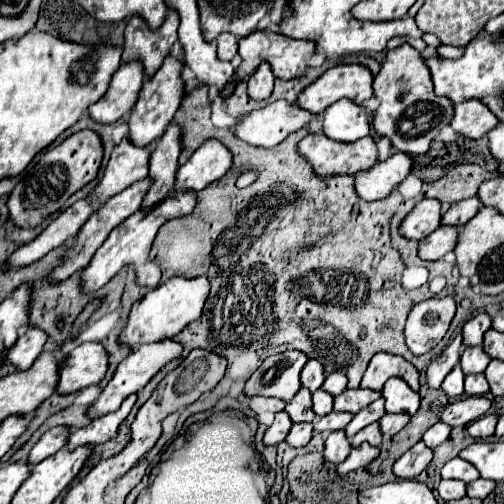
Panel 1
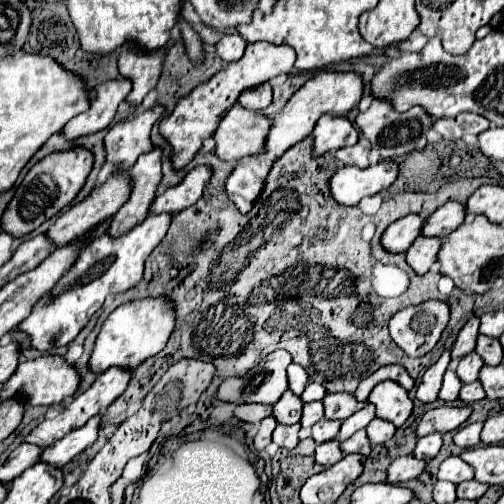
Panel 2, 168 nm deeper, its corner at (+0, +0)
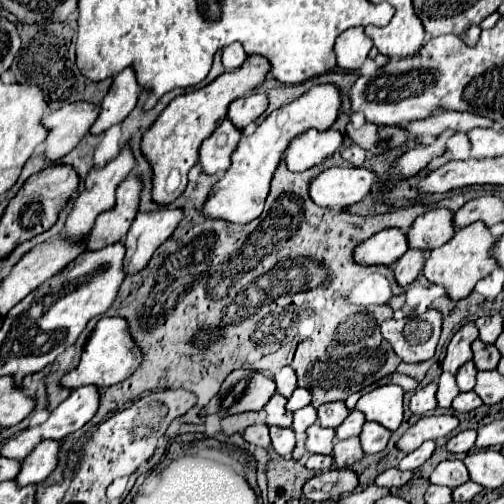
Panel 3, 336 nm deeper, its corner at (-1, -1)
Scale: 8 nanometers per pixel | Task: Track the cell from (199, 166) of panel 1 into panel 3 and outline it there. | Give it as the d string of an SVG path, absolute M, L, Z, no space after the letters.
M164 209L164 211L142 211L126 239L126 259L124 259L124 271L126 275L140 271L146 267L152 253L174 233L174 229L180 225L182 211L180 209Z

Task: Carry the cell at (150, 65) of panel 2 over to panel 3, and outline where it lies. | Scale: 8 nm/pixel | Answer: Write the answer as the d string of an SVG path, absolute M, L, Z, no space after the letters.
M128 67L128 71L122 71L120 75L114 77L112 87L102 101L102 111L96 123L92 125L90 133L102 133L112 125L122 123L128 117L128 113L136 107L138 95L140 95L140 85L136 83L132 67Z

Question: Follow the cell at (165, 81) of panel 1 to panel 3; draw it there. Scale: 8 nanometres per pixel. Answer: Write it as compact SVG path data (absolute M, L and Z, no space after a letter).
M124 145L122 151L120 151L108 165L90 169L90 173L88 173L88 177L86 177L86 189L76 197L74 209L72 209L72 213L70 213L68 219L66 219L62 237L66 237L66 239L82 239L82 237L86 237L88 231L92 229L92 223L96 221L96 217L98 217L102 211L108 211L108 209L114 205L114 191L116 191L118 183L124 181L126 175L128 175L134 167L136 167L136 157L134 157L130 145Z

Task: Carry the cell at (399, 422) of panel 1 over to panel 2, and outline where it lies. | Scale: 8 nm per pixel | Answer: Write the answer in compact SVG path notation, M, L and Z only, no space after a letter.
M375 418L373 422L369 422L365 430L367 430L367 438L369 438L371 446L385 444L385 442L391 440L393 434L395 434L395 426L391 426L389 422L383 422L381 418Z

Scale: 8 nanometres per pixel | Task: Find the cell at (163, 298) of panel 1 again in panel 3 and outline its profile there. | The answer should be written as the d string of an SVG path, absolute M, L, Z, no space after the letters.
M102 317L96 323L96 329L92 331L92 335L82 351L82 359L80 359L78 367L74 367L70 373L66 373L60 383L70 389L78 389L82 385L110 387L114 383L124 381L128 375L132 375L136 371L136 367L140 367L142 355L144 355L144 351L140 351L140 347L136 347L136 343L132 343L132 335L128 335L128 323L124 323L124 319Z

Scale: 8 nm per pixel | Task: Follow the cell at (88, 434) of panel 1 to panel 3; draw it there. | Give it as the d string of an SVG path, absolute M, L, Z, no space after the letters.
M44 441L40 443L24 461L22 469L16 477L18 485L42 483L58 465L58 453L62 449L62 441Z

